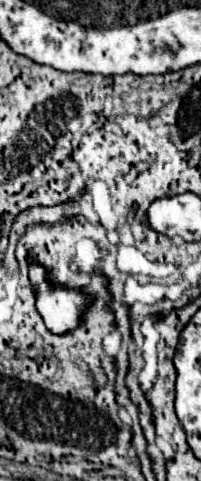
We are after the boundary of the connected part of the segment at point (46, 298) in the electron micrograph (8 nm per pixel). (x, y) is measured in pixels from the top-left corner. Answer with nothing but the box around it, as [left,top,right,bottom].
[29,266,89,334]

